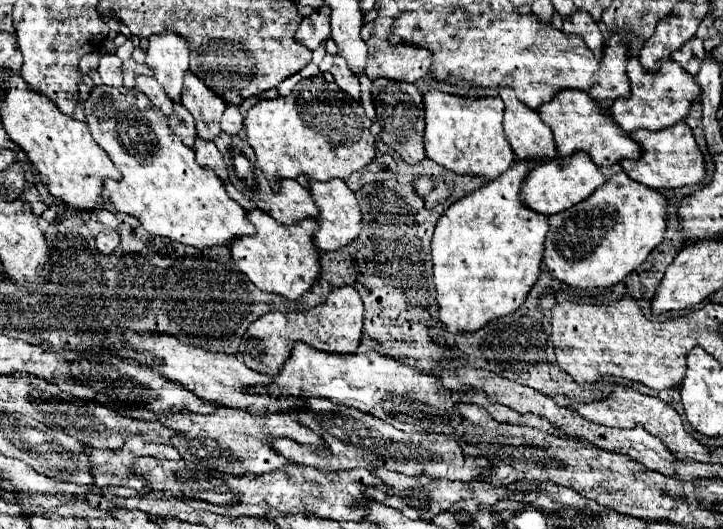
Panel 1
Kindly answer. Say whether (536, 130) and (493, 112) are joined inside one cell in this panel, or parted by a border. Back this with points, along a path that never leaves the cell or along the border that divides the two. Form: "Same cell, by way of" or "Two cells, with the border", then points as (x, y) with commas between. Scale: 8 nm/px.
Two cells, with the border (499, 96), (504, 102), (504, 135), (516, 154), (517, 162)

